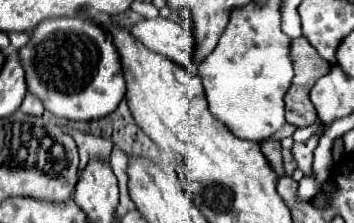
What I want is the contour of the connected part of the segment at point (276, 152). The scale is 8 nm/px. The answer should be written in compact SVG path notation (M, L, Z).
M265 140L265 142L261 142L261 150L267 156L267 160L273 164L277 174L283 176L283 168L281 168L281 144L277 140Z

